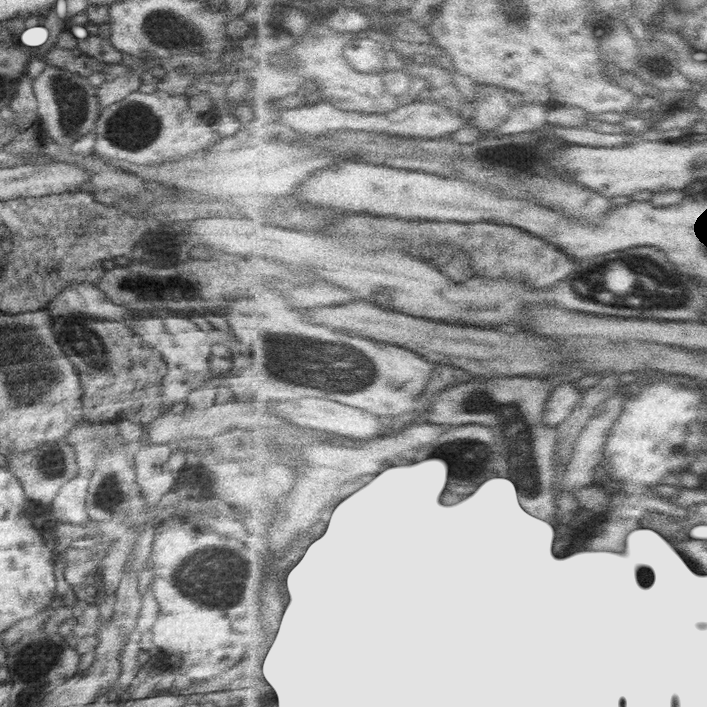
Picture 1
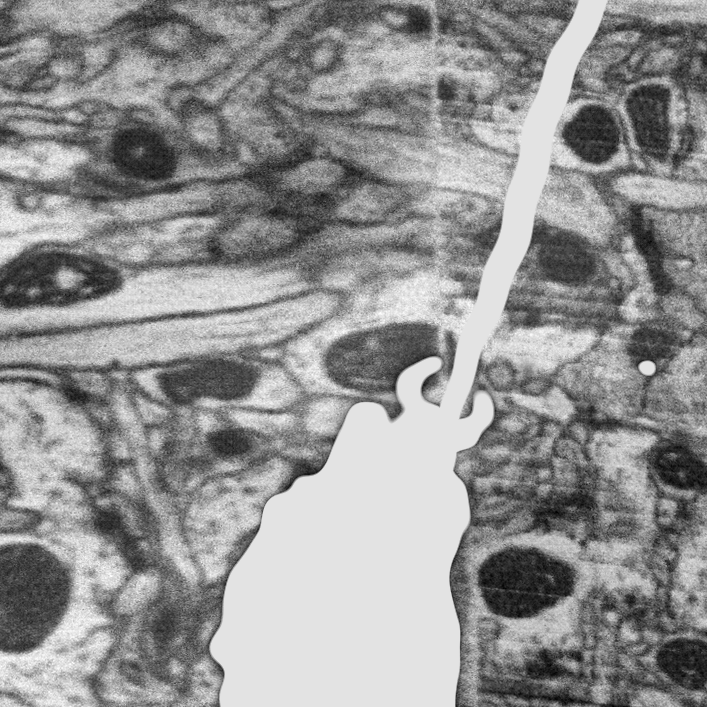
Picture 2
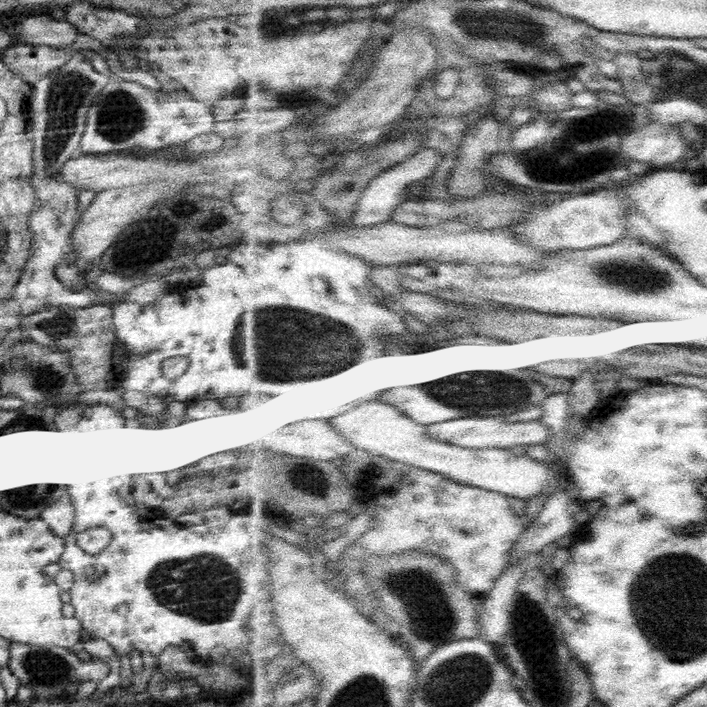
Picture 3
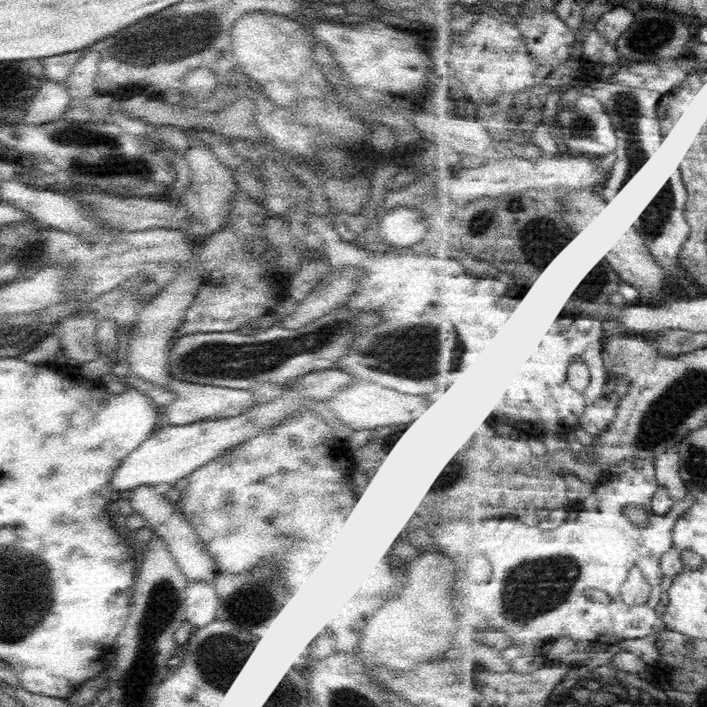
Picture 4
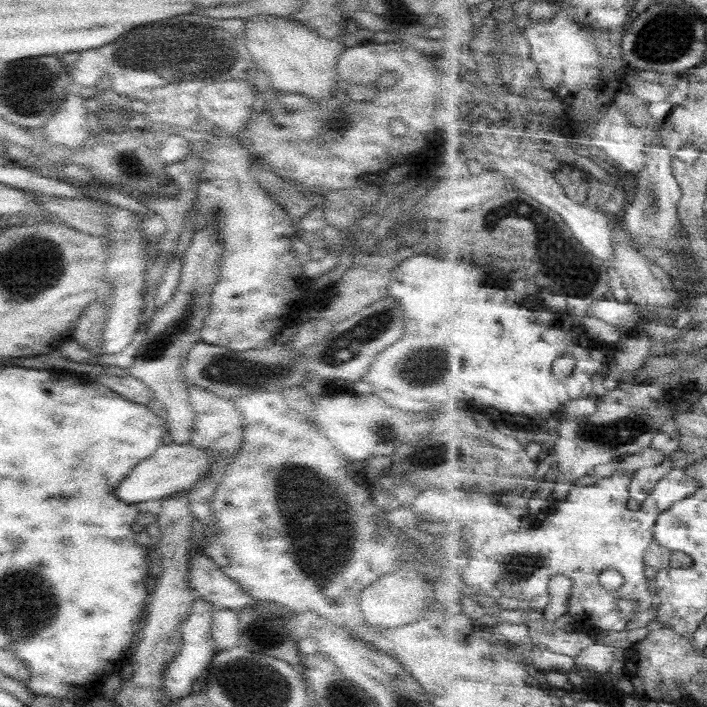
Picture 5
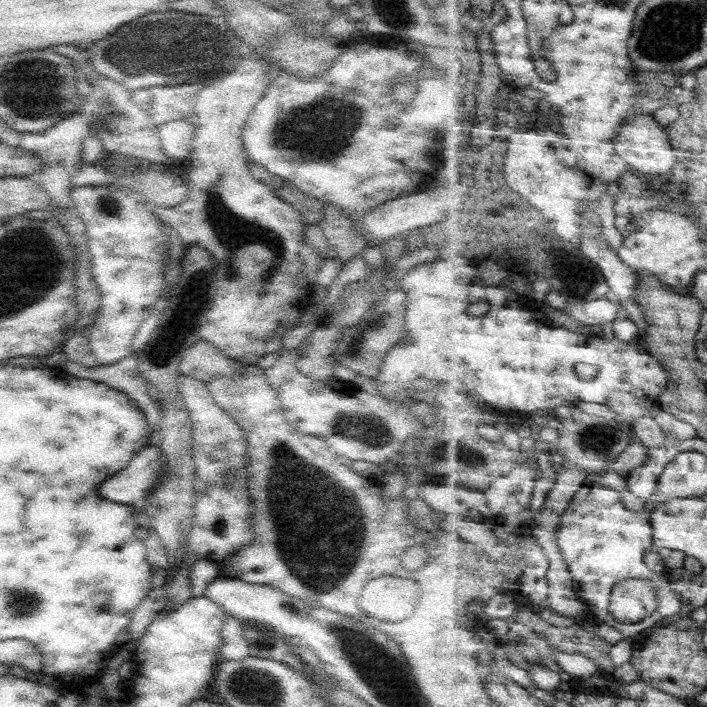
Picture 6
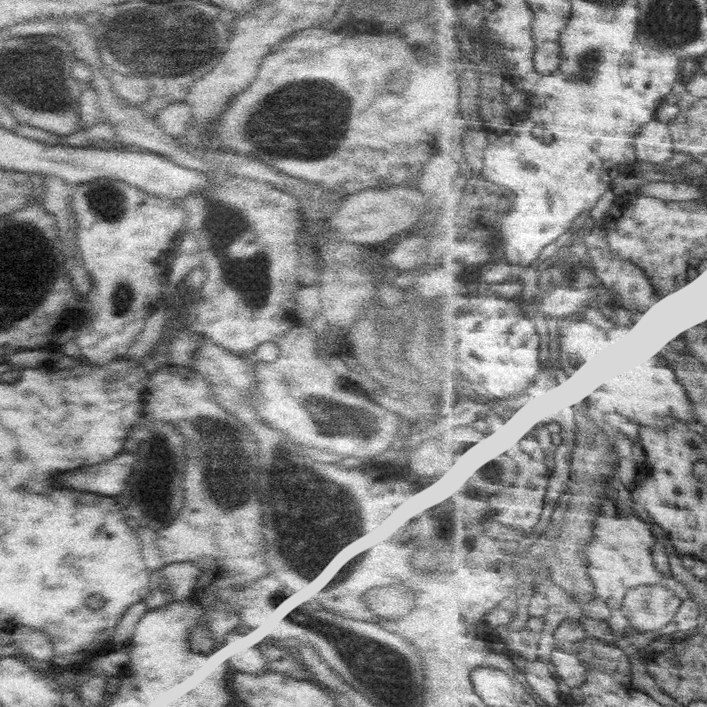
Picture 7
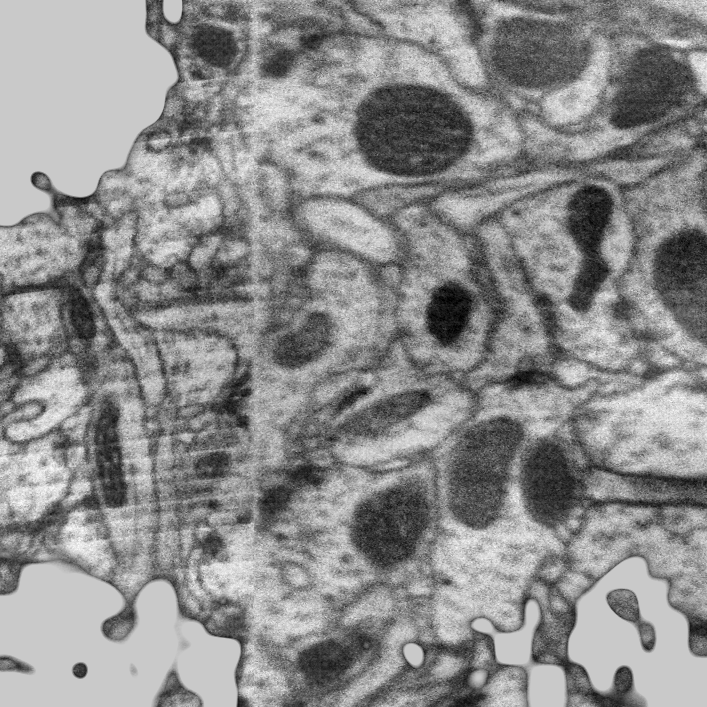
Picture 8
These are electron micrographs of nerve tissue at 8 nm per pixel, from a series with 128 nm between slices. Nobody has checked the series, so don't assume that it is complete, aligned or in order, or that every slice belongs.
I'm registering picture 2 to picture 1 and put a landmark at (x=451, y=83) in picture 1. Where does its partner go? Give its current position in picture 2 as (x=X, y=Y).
(x=237, y=84)

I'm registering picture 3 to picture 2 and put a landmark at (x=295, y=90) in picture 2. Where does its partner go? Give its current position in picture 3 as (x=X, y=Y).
(x=393, y=75)

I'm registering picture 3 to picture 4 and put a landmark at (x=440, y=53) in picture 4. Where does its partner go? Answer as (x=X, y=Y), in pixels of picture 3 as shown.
(x=255, y=54)

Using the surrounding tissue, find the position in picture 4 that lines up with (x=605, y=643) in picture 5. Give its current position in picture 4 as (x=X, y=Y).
(x=627, y=649)

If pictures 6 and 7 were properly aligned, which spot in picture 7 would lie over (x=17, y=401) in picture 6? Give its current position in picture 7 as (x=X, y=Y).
(x=12, y=394)

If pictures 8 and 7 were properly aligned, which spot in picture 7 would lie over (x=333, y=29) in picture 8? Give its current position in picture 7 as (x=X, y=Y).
(x=365, y=19)

